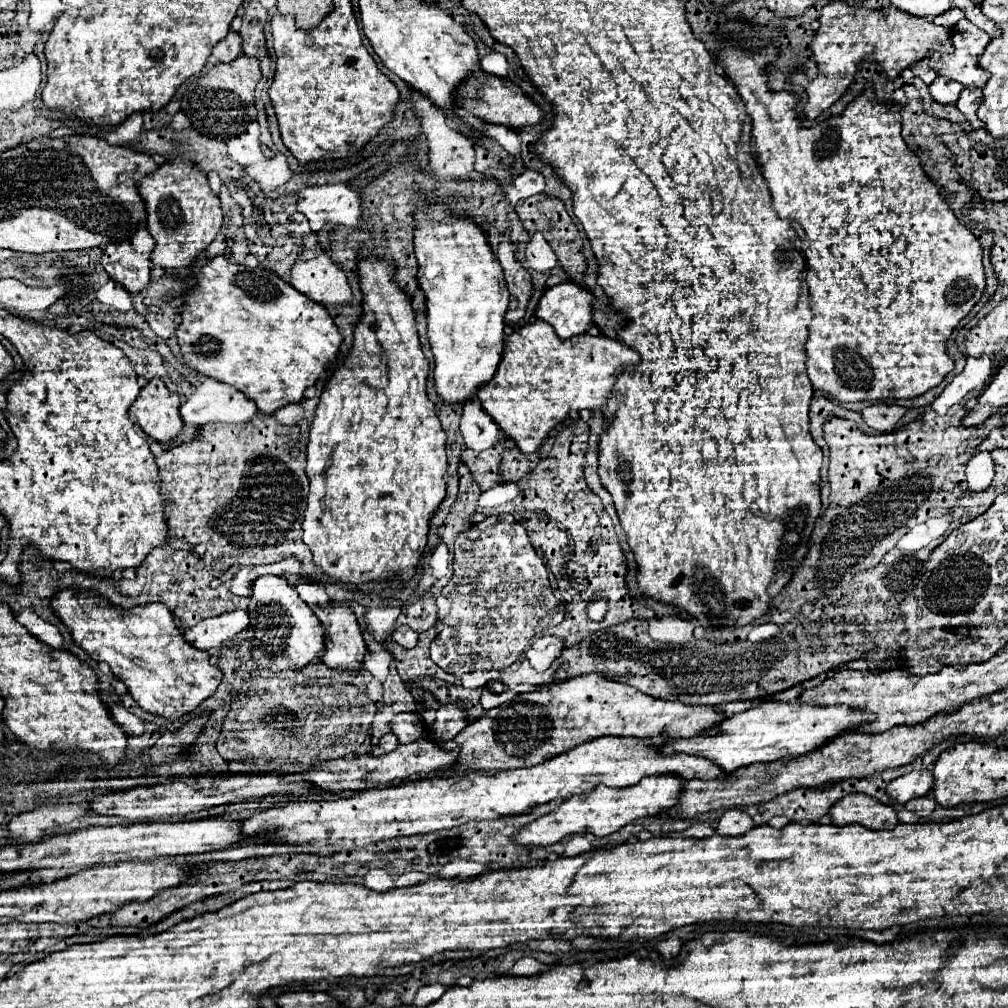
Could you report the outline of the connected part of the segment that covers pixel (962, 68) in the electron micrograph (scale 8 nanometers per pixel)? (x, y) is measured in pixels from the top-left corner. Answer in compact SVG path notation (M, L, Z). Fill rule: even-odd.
M962 19L952 31L952 43L956 51L950 55L934 53L930 57L930 67L938 75L954 79L964 87L982 89L990 79L990 73L980 67L980 55L990 43L990 37L968 19Z

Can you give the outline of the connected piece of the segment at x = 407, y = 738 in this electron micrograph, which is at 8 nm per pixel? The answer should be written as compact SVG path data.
M400 713L392 721L392 733L398 737L400 743L412 743L424 733L424 721L420 713Z

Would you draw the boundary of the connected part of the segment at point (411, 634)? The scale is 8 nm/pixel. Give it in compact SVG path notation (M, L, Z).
M400 625L394 629L392 639L402 647L412 647L416 645L416 631L412 631L408 625Z

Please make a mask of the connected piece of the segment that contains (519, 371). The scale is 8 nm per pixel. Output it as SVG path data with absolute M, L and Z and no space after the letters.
M538 319L534 323L522 325L518 331L508 335L496 375L478 389L476 397L480 399L482 409L500 425L506 437L516 441L520 451L534 453L548 437L548 433L568 417L568 411L602 407L610 397L610 391L616 383L616 375L626 367L638 365L638 361L640 361L638 353L628 345L624 345L622 341L590 333L560 339L550 325Z

